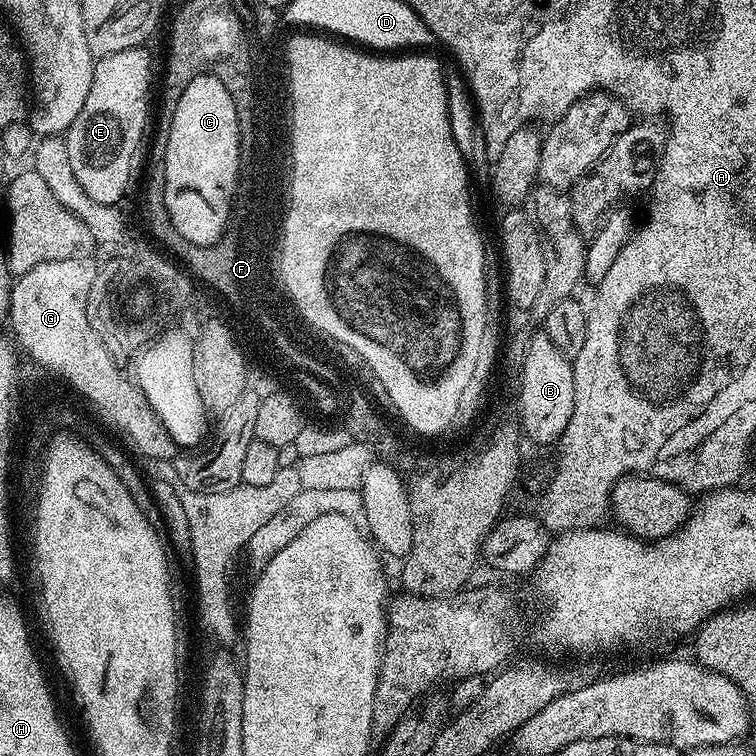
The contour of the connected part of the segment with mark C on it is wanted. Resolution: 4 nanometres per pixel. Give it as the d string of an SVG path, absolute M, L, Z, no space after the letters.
M212 75L198 76L186 86L186 90L182 91L182 96L178 98L176 109L173 114L173 121L170 124L169 142L162 148L164 161L162 167L165 172L165 206L170 214L170 222L173 228L182 234L182 238L188 242L196 243L198 246L209 247L211 244L217 243L224 236L227 226L227 218L231 210L231 200L236 196L236 183L239 178L239 152L240 152L240 132L238 114L235 112L234 101L230 96L226 87L218 78Z

